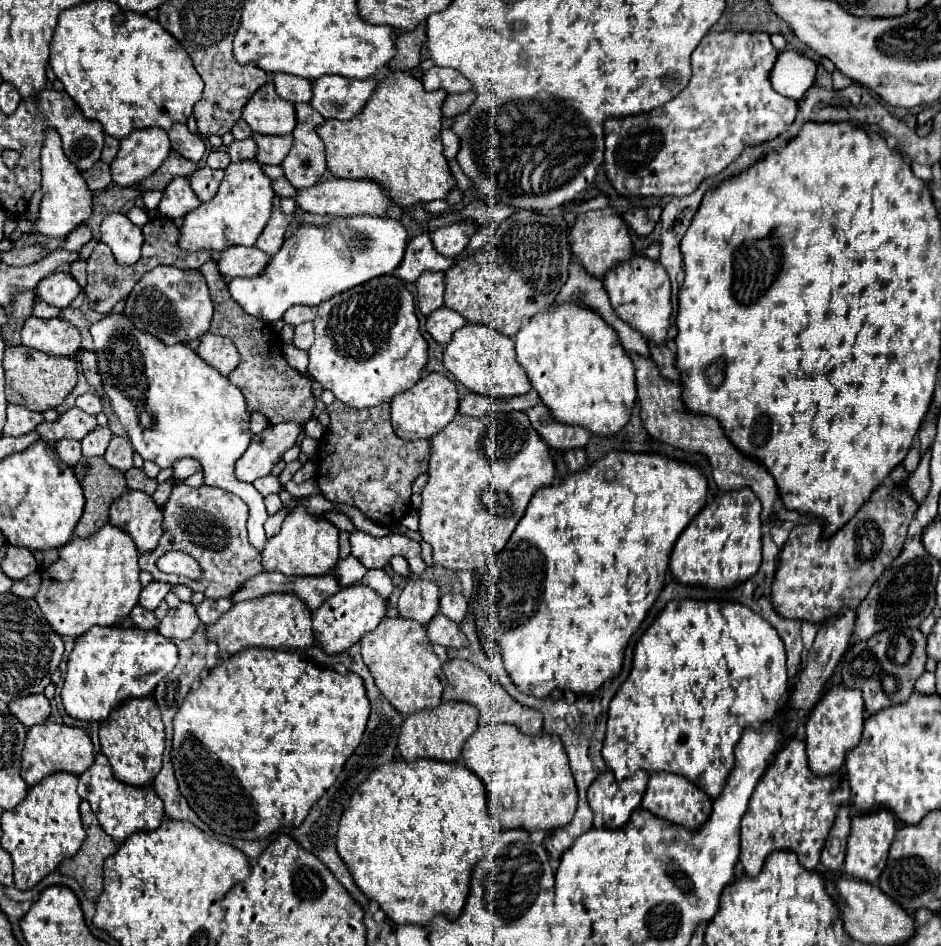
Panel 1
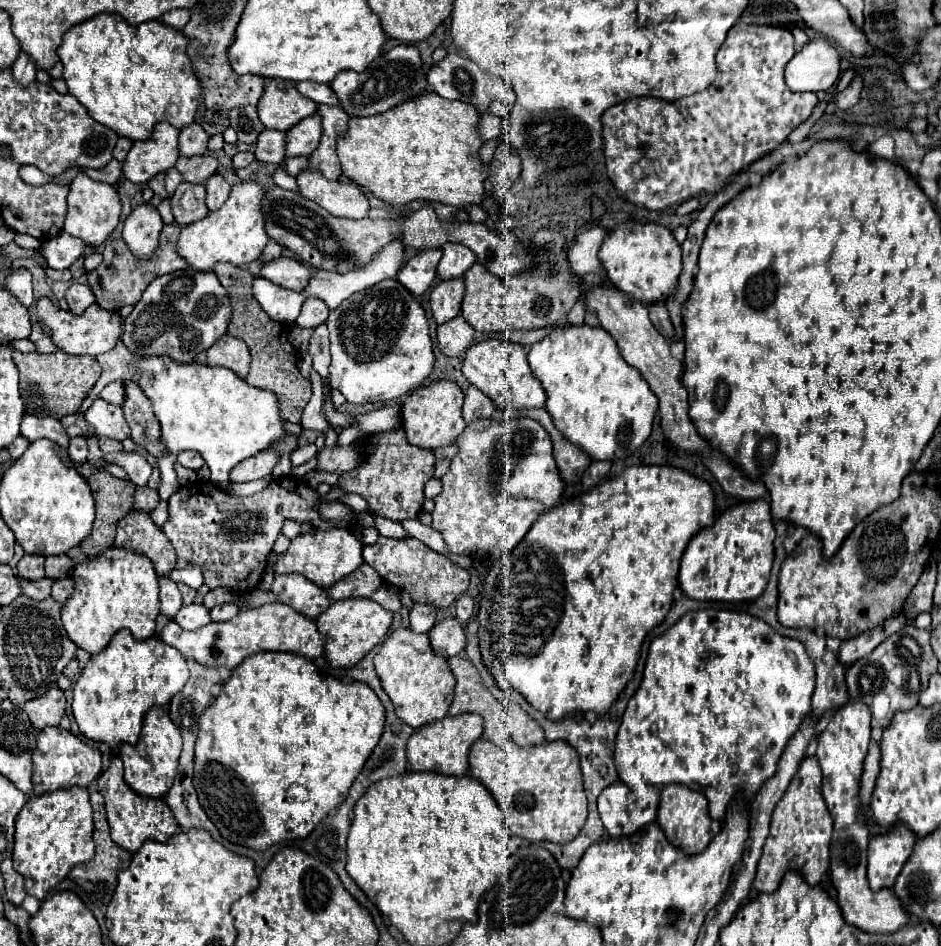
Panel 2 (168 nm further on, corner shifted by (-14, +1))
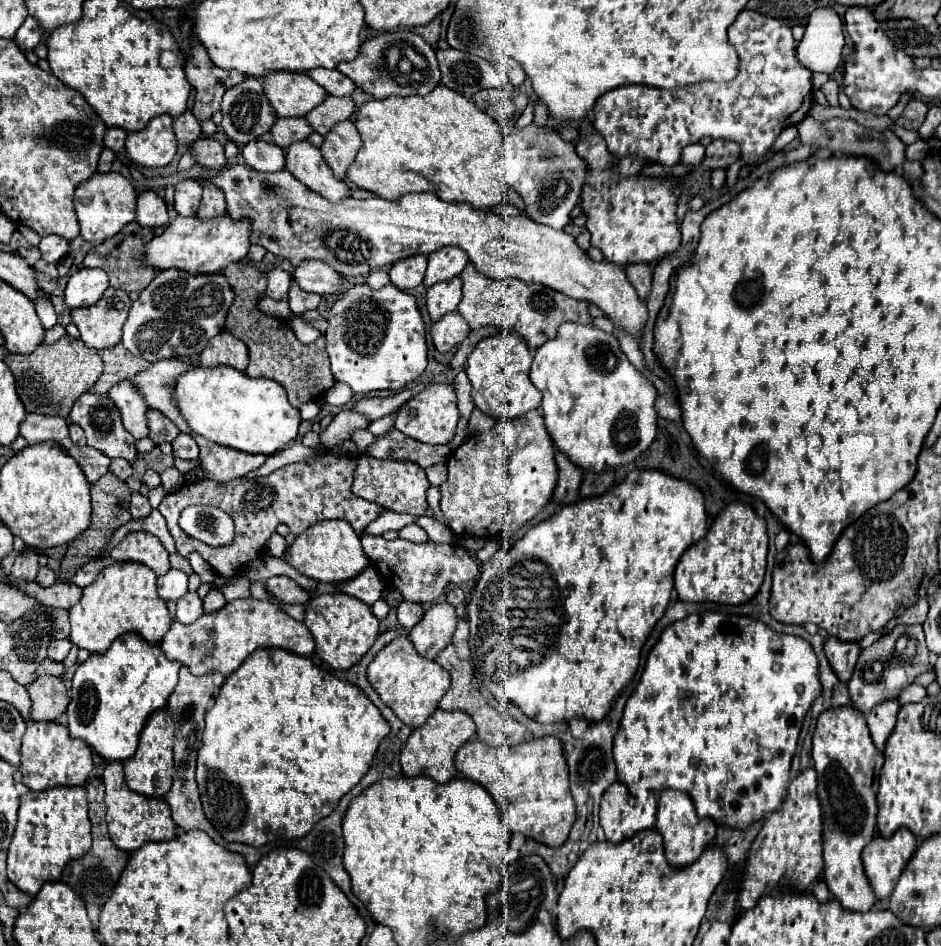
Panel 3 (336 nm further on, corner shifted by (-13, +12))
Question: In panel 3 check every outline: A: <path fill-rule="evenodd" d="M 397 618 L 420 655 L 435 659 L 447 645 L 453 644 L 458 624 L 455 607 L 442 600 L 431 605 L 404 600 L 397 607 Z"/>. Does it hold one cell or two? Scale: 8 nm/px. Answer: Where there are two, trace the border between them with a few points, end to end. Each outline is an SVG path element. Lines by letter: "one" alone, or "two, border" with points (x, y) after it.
A: two, border (426, 607), (418, 622), (407, 631)

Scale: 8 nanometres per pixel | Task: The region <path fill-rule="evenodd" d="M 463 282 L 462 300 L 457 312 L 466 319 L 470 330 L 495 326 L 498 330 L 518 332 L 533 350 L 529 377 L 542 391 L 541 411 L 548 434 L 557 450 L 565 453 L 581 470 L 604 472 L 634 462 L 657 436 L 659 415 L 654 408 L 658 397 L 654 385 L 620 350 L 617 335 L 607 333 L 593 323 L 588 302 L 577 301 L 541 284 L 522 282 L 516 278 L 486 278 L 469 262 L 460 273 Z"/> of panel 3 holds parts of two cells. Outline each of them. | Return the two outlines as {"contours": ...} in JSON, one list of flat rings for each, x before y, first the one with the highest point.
{"contours":[[[469,262,460,273,463,282,462,300,457,312,466,319,470,330,485,326,495,326,498,330,518,332,528,347,535,351,547,339,555,336,561,323,568,321,579,324,592,324,588,302,577,301,563,293,541,284,522,282,516,278,486,278]],[[571,321,561,323,555,336,547,339,533,352,529,377,542,391,541,411,548,434,557,450,565,453,581,470,604,472,634,462,657,436,659,415,654,408,658,397,654,385,620,350,617,335,602,331,593,324]]]}

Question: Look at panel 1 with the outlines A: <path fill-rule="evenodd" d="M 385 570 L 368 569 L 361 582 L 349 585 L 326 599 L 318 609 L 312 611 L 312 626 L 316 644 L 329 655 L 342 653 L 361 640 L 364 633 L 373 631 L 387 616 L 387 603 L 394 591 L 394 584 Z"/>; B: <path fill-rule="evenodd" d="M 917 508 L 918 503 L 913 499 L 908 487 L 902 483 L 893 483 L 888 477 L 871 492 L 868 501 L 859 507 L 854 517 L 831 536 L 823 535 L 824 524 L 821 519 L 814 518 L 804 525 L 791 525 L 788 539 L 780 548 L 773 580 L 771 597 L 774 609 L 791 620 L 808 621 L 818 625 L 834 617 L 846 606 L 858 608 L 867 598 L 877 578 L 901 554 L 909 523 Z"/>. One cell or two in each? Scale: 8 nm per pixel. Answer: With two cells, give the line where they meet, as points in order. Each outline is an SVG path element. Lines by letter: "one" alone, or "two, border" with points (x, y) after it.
A: two, border (360, 584), (369, 586), (385, 600)
B: one

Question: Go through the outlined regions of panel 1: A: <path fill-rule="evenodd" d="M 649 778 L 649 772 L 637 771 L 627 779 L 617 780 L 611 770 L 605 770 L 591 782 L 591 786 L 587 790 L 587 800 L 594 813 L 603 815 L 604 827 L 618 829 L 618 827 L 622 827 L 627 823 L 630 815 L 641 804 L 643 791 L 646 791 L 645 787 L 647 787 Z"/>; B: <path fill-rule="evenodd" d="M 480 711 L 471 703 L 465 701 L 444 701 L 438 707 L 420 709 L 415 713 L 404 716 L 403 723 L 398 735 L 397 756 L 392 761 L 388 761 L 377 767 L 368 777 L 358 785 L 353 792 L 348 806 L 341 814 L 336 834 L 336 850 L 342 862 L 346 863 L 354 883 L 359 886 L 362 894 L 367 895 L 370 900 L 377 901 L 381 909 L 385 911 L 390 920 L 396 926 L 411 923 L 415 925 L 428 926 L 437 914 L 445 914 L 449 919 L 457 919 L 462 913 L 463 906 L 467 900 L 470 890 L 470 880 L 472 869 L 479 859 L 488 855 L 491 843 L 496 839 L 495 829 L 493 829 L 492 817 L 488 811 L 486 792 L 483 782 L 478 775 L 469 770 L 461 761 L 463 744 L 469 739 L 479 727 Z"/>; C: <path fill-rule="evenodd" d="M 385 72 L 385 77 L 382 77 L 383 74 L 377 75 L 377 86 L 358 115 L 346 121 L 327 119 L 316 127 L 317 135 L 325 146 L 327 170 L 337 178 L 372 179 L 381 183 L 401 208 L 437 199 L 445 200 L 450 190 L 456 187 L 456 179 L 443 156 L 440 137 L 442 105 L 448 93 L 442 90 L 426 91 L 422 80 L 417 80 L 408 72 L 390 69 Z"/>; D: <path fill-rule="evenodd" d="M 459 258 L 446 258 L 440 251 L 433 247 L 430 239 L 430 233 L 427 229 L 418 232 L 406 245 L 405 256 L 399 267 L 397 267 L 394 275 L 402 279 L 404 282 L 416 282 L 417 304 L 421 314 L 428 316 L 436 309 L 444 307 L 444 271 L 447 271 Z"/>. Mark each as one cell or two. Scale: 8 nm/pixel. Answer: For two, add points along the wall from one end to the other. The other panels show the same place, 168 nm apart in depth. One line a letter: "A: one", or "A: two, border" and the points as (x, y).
A: one
B: two, border (397, 755), (402, 756), (406, 760), (428, 757), (460, 761)
C: one
D: two, border (443, 272), (425, 270), (416, 281)

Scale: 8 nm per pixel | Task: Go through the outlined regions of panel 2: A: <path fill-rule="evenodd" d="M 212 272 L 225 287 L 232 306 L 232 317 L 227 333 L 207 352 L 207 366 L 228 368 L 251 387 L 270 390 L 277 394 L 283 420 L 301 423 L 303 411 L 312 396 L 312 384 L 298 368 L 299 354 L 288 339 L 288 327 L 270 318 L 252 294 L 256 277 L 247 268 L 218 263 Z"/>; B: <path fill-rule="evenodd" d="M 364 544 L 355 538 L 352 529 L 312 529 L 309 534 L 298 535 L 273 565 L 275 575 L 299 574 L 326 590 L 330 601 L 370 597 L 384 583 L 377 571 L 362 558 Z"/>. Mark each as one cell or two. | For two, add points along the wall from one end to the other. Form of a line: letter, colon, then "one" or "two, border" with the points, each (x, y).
A: two, border (227, 333), (238, 337), (248, 348), (251, 359), (245, 378)
B: two, border (364, 563), (349, 575), (339, 579), (326, 591)

